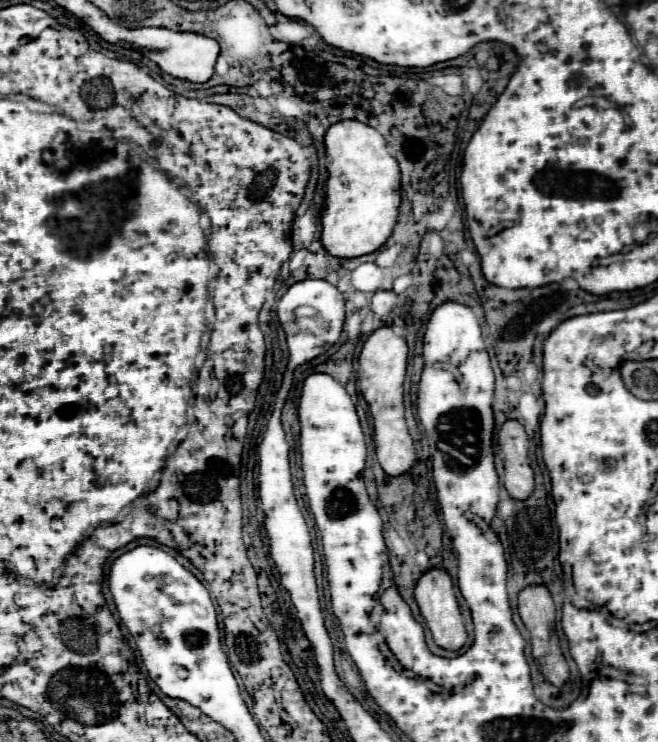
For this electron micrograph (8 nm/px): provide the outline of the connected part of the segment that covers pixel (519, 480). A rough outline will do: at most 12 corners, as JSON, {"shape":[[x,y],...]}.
{"shape":[[518,420],[498,432],[504,486],[514,500],[534,490],[528,438]]}

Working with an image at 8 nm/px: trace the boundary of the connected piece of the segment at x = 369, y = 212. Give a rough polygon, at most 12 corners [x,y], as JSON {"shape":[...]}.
{"shape":[[378,130],[324,136],[322,246],[376,252],[400,206],[400,168]]}

